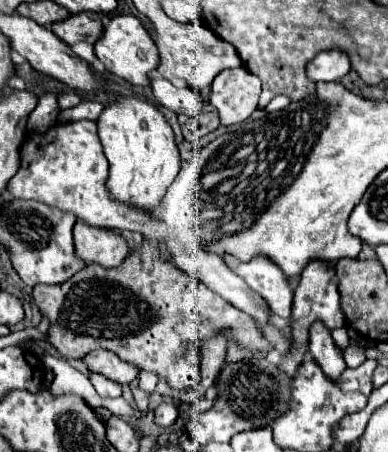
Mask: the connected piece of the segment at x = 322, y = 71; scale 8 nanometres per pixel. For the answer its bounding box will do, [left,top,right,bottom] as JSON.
[306,50,348,82]

